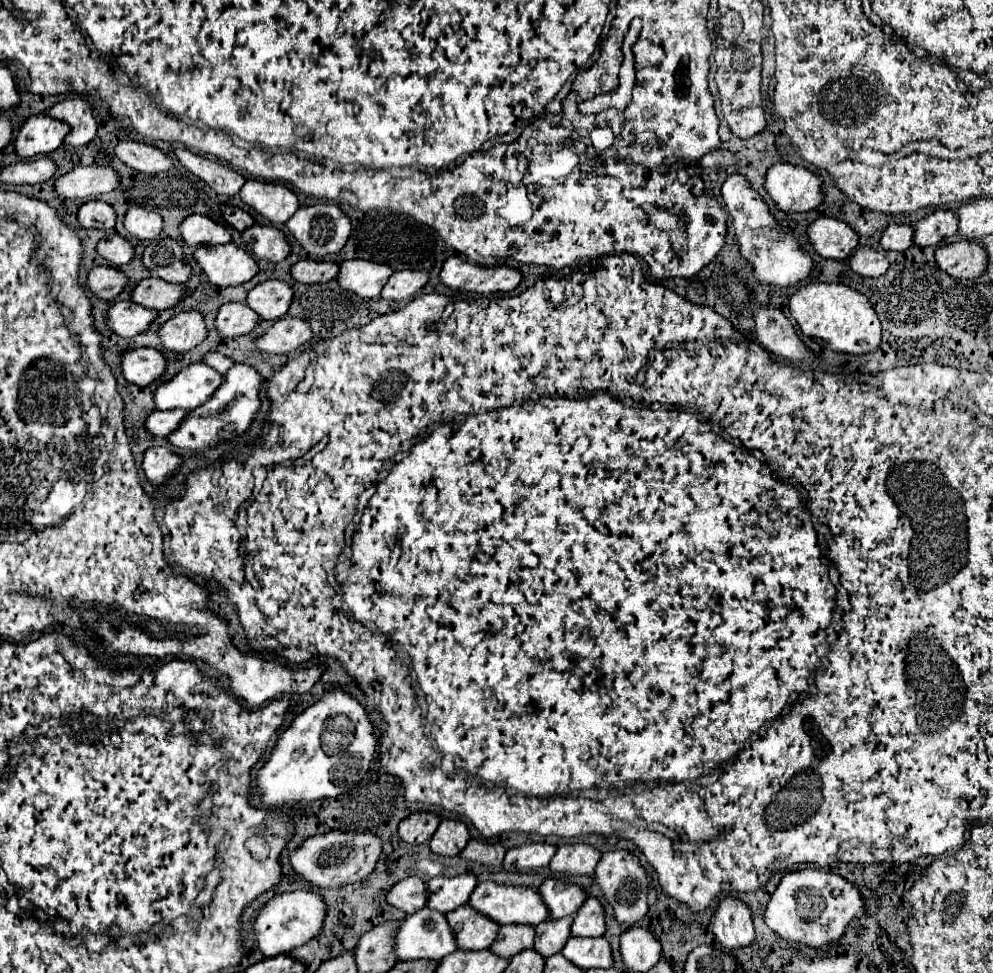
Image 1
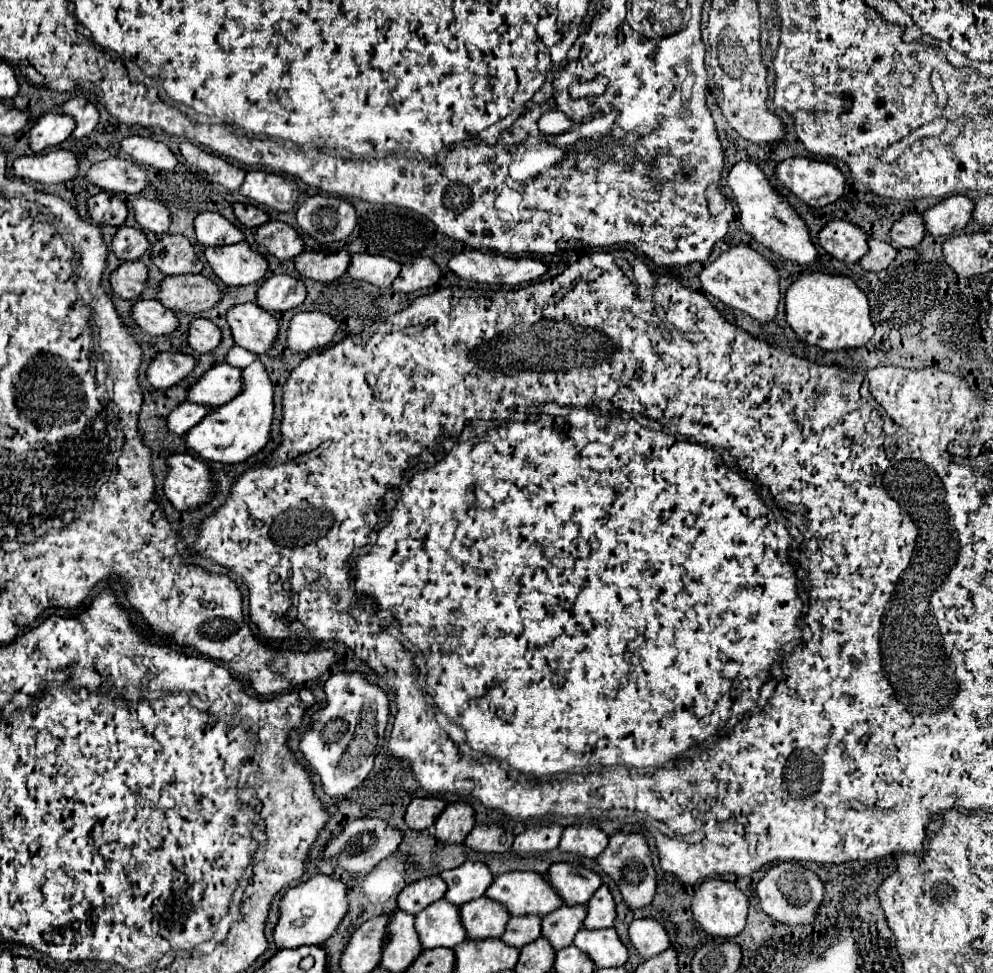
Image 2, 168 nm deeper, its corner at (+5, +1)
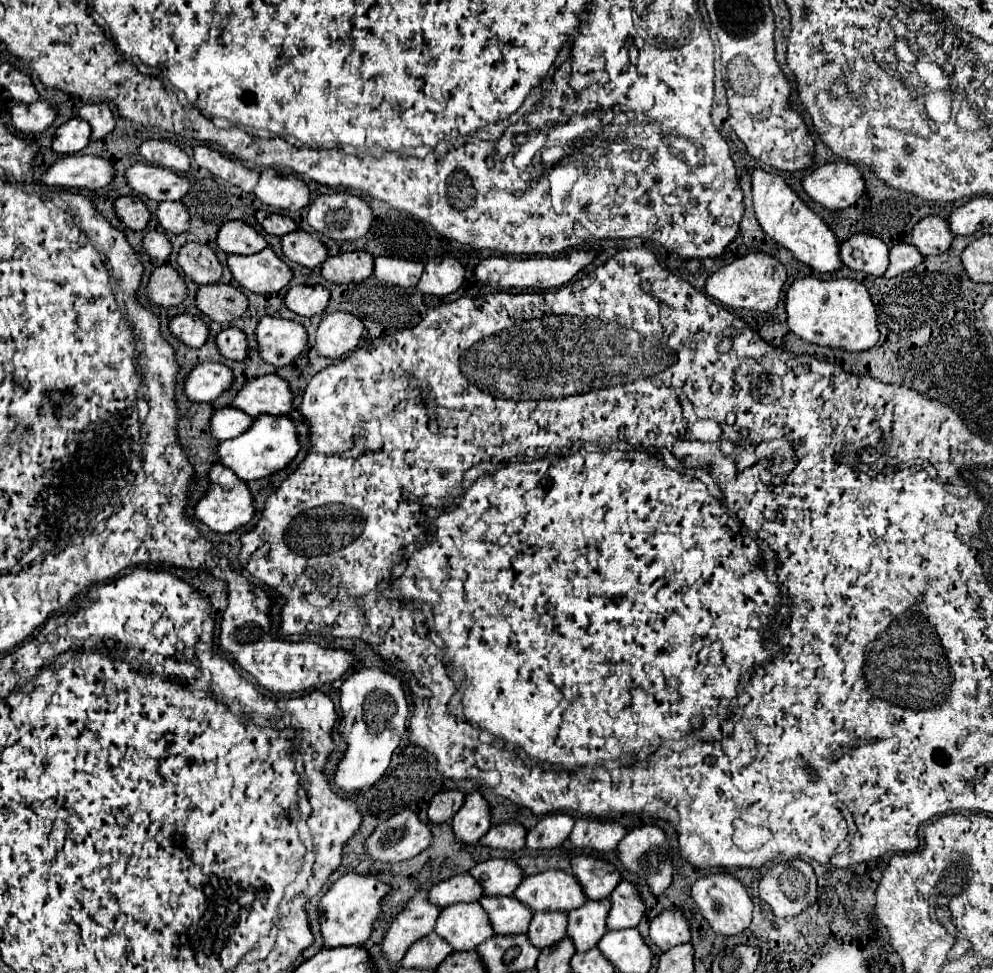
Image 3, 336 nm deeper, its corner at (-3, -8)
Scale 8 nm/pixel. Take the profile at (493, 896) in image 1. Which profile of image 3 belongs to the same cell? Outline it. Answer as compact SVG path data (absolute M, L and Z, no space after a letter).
M550 869L538 875L524 877L524 881L512 893L514 899L524 903L532 913L560 911L570 913L586 903L586 897L576 881L566 871Z

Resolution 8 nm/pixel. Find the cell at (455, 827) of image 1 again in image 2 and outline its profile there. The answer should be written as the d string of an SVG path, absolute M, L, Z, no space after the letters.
M452 802L436 820L436 838L440 842L460 844L474 828L474 808L466 802Z

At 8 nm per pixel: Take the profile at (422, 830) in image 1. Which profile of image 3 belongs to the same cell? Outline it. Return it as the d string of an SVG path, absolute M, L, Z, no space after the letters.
M444 791L434 795L428 807L428 821L434 825L448 823L458 813L462 803L464 803L462 791Z

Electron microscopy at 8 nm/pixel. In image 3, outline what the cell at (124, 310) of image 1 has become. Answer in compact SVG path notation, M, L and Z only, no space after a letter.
M176 315L168 323L170 333L188 347L202 347L208 337L208 325L194 315Z

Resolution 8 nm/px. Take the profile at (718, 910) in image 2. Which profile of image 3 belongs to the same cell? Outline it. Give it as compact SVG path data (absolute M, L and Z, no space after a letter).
M716 873L716 875L708 875L708 877L700 877L694 885L692 885L692 899L696 901L702 917L710 923L710 927L714 929L714 933L724 935L724 937L732 937L732 935L740 935L744 933L750 923L752 923L752 909L754 903L746 891L746 887L732 877L730 873Z

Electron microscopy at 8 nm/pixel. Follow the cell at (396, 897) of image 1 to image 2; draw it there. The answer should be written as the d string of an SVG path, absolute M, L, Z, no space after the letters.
M440 876L422 878L422 880L406 886L400 892L398 908L408 914L418 914L432 902L440 900L444 896L444 892L446 892L446 884L444 884L444 880L440 880Z

